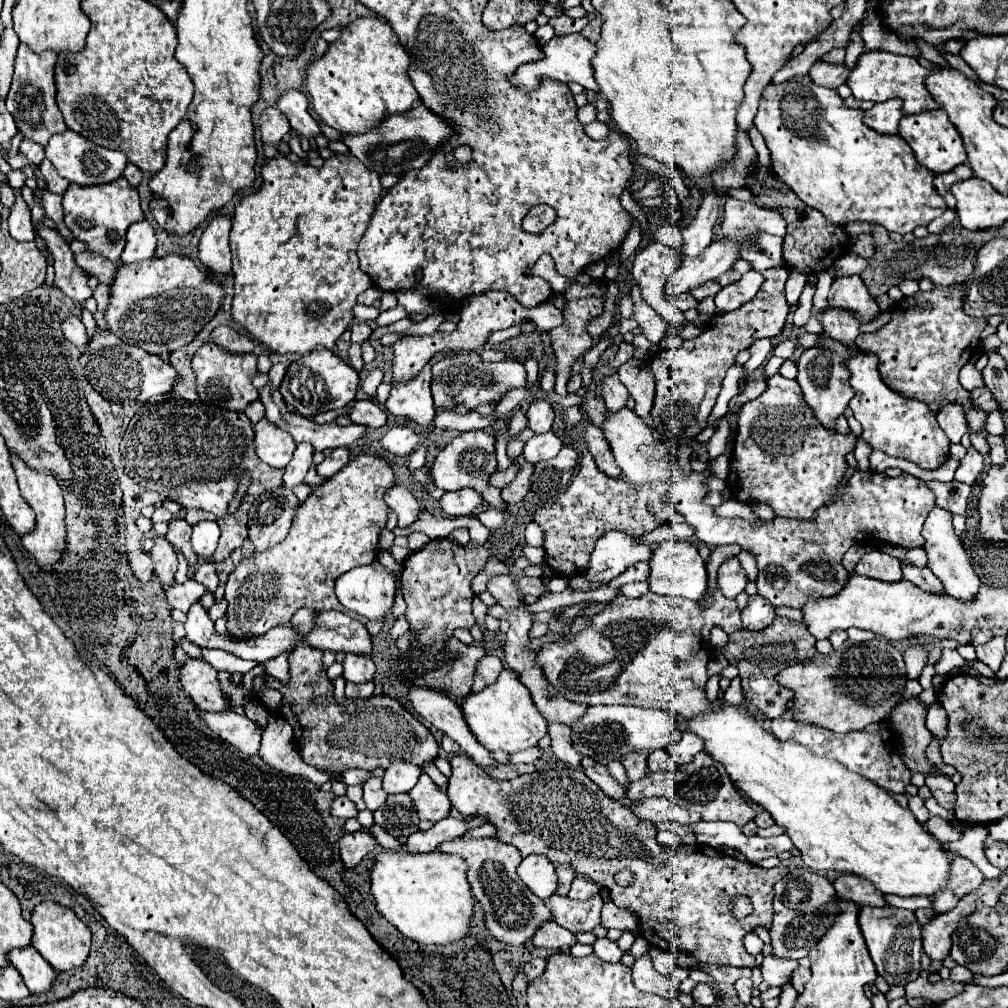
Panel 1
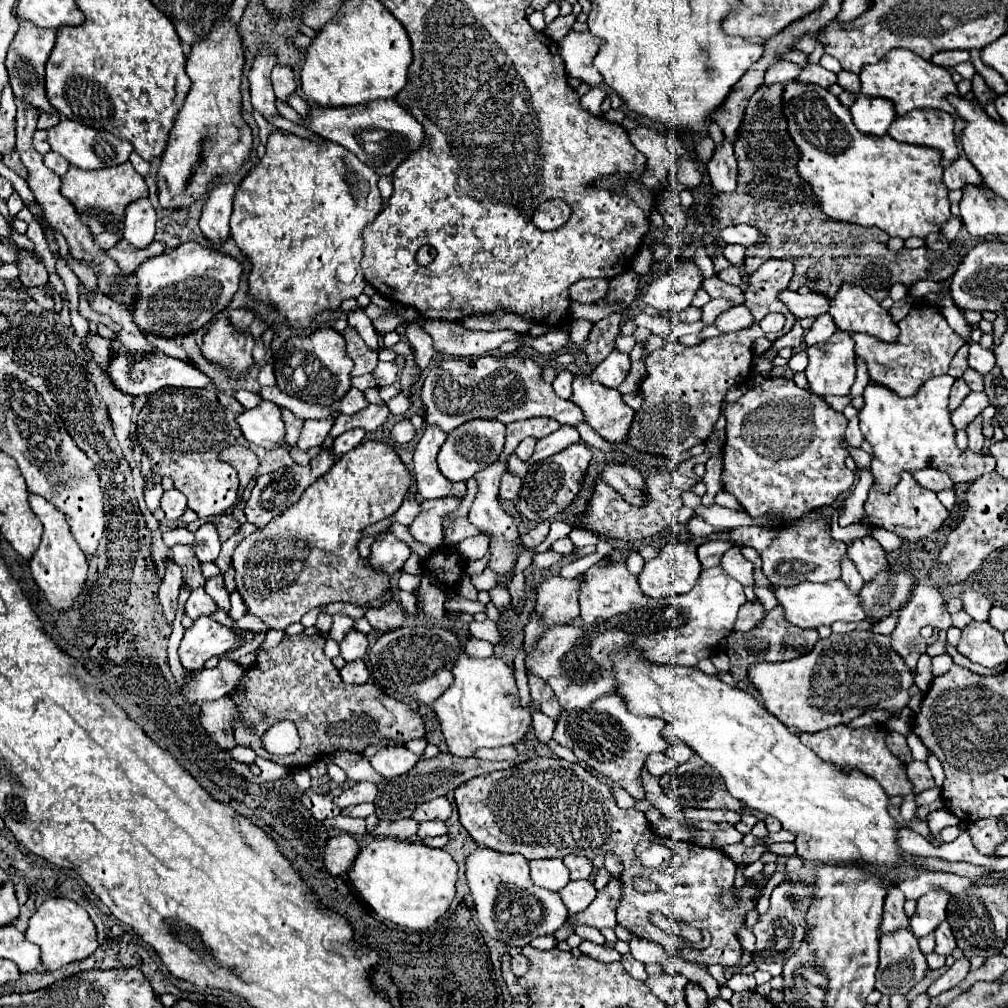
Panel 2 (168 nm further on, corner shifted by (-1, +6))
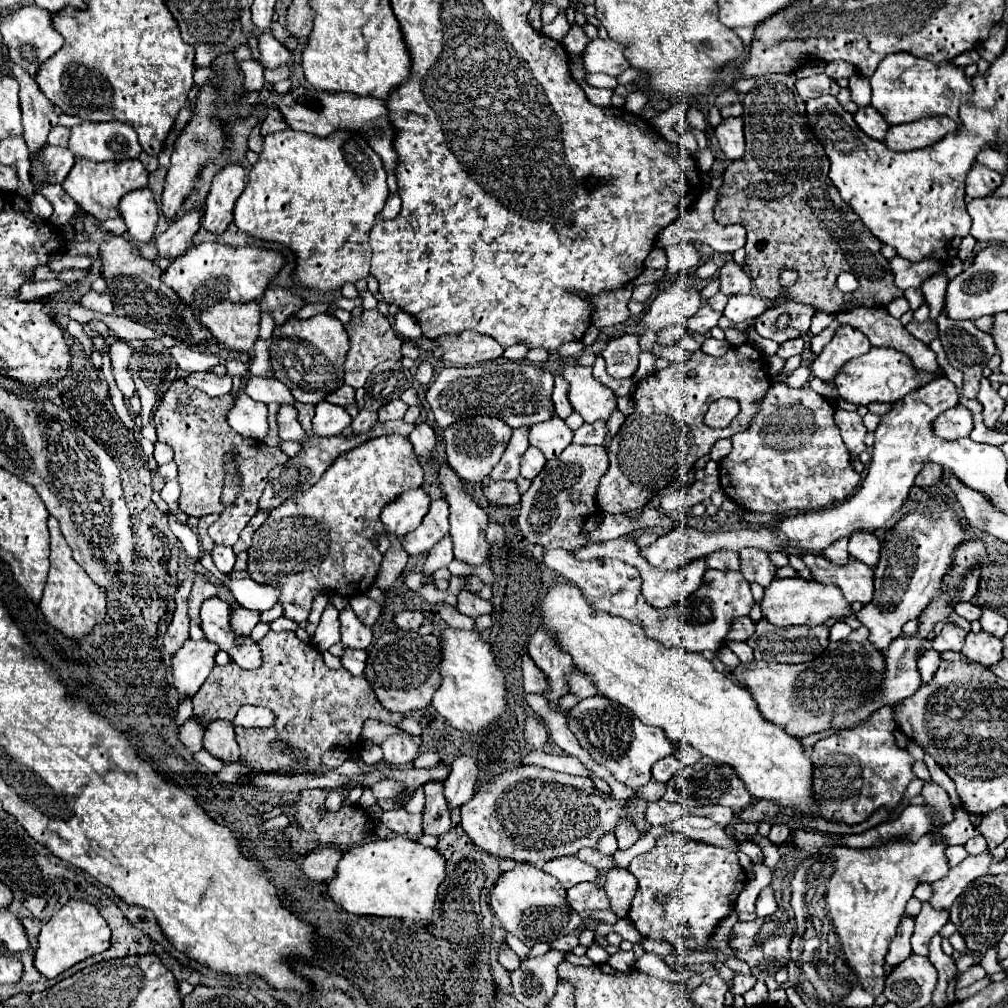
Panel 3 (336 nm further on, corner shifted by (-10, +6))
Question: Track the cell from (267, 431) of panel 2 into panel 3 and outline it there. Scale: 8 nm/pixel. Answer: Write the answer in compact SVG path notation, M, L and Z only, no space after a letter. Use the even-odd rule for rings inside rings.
M243 389L237 393L233 407L227 413L227 423L243 437L261 441L267 433L267 405L253 401Z

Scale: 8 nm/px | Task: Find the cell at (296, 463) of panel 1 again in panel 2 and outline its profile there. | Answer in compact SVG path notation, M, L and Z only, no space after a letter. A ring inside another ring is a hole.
M310 419L310 421L306 421L296 447L300 451L308 451L312 445L322 445L330 427L332 427L332 419L322 419L322 421Z

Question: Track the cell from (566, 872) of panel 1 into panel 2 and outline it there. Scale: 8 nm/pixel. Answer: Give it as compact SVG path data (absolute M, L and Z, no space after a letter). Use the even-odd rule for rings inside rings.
M566 855L564 865L568 867L572 879L588 879L588 875L594 869L592 861L586 861L586 857L574 857L574 855Z

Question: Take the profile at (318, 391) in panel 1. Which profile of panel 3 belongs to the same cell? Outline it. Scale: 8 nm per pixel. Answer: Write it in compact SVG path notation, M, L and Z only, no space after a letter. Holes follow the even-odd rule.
M317 313L309 319L299 319L293 315L283 325L275 327L275 331L273 331L271 345L269 345L269 357L271 357L269 363L275 373L275 379L285 383L297 401L317 405L325 399L327 393L331 393L339 385L343 385L343 361L347 357L347 349L349 349L349 337L345 333L343 323L337 317L327 315L327 313Z

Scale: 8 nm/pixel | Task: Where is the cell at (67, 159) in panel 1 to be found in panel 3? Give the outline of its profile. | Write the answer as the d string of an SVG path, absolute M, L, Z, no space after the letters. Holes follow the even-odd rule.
M85 121L71 129L71 153L91 161L137 159L141 145L135 129L125 121L93 123Z

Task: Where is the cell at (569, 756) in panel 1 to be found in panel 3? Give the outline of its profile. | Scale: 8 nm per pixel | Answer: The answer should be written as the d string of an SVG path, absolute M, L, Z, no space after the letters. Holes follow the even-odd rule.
M523 655L521 667L523 667L523 689L525 689L525 693L539 693L541 695L545 689L543 673L539 673L539 669L535 669L535 663L531 661L529 655Z

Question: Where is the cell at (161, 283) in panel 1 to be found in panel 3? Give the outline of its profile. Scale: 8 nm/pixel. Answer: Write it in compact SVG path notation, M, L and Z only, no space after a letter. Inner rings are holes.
M201 243L177 257L169 269L163 273L163 283L173 287L179 297L191 305L193 311L203 311L219 301L247 303L261 299L271 279L283 269L285 257L273 249L247 245L247 247L229 247L221 243Z

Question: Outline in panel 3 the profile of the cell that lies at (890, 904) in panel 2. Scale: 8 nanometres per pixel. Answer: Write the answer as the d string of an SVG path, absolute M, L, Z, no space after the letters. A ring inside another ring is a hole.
M903 917L903 921L899 923L897 935L889 941L889 951L885 955L885 975L889 975L899 963L903 963L909 955L911 955L911 933L915 927L915 919L913 917Z

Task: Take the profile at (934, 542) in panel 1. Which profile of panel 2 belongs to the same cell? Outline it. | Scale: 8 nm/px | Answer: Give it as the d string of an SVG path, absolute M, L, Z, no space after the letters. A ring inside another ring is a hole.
M964 587L960 591L960 599L964 603L964 611L976 619L976 621L986 621L988 619L988 611L992 607L992 601L988 601L988 597L984 597L982 593L978 593L976 589L972 587Z

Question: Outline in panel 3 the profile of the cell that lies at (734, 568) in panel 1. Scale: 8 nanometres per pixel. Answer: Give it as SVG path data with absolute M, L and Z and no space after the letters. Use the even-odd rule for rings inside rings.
M743 549L741 573L749 583L759 583L761 587L767 587L773 581L777 567L771 563L769 553L761 549Z

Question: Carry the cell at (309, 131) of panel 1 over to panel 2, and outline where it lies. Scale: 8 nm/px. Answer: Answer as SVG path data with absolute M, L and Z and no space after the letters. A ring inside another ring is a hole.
M276 65L272 69L272 85L274 85L276 97L282 103L288 103L288 97L296 93L296 79L294 79L292 69L282 67L282 65Z

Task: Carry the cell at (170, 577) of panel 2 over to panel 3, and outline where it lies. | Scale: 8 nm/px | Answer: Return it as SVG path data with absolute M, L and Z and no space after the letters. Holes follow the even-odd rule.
M185 579L183 585L179 585L177 595L175 595L175 613L173 613L173 621L165 633L165 651L169 655L175 655L175 651L181 649L181 645L189 639L189 615L187 615L187 599L191 593L191 579Z

